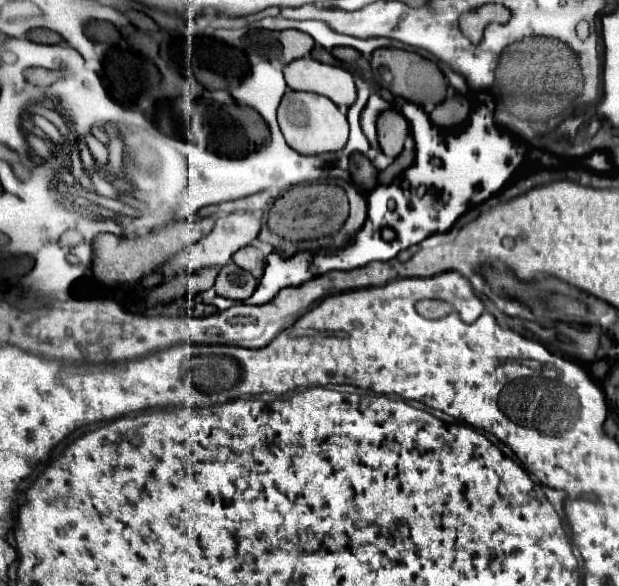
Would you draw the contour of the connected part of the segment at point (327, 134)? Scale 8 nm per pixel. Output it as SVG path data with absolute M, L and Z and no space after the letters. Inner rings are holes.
M286 90L278 106L278 124L288 146L292 146L300 154L322 154L340 150L348 140L346 114L326 96L312 92Z

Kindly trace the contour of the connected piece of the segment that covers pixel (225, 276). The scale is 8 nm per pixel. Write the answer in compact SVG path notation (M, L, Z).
M228 262L226 266L222 266L216 276L216 282L214 282L216 294L230 298L230 300L250 298L250 294L256 290L256 286L258 286L256 278L250 272L238 268L234 262Z

